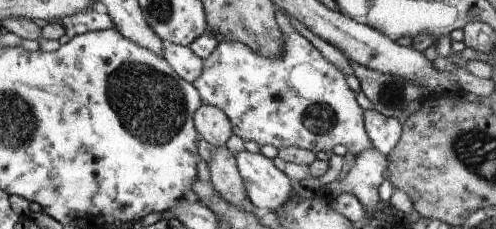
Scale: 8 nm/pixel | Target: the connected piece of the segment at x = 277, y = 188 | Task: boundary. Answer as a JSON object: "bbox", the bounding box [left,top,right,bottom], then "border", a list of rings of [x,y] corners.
{"bbox":[236,150,297,212],"border":[[[244,150],[236,158],[237,168],[244,178],[254,208],[266,208],[274,212],[297,192],[297,185],[269,157]]]}

